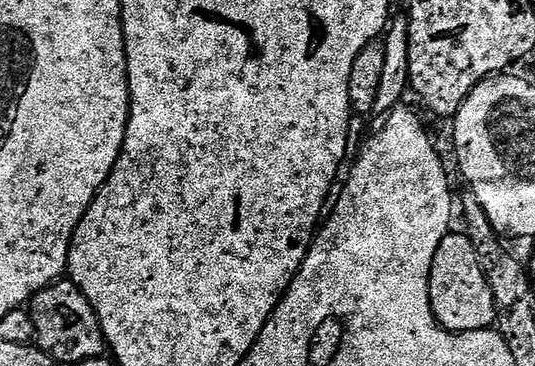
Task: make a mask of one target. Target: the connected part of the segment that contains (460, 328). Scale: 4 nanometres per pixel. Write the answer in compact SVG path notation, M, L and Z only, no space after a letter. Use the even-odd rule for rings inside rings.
M450 232L439 244L435 260L429 273L429 303L437 323L450 334L473 334L473 326L482 330L490 329L485 322L493 326L497 320L497 305L493 299L493 290L479 268L479 260L471 240L464 232ZM449 294L449 298L445 298Z

